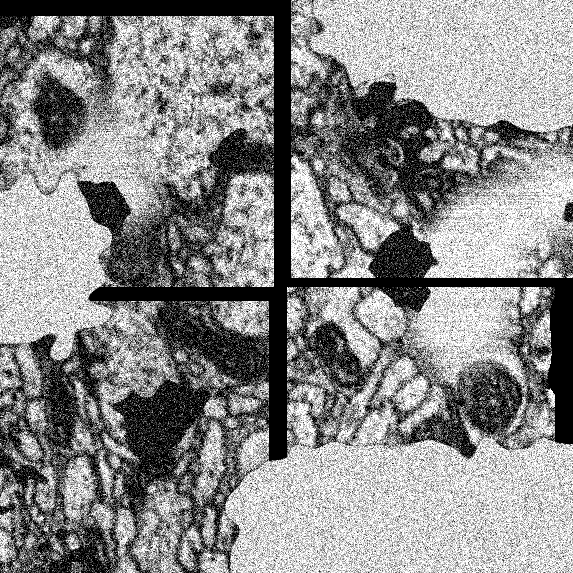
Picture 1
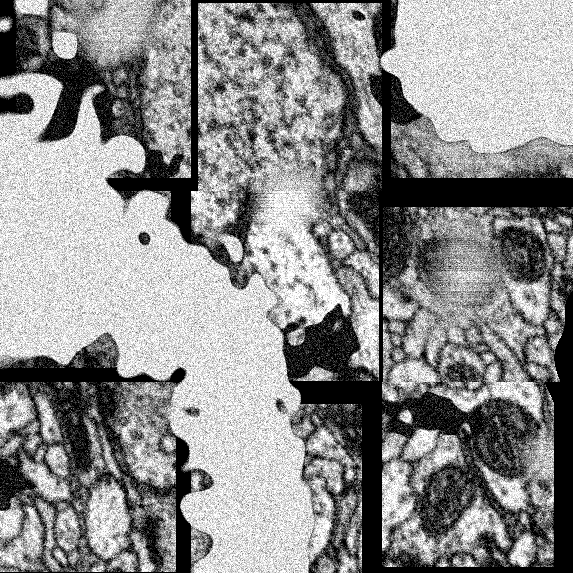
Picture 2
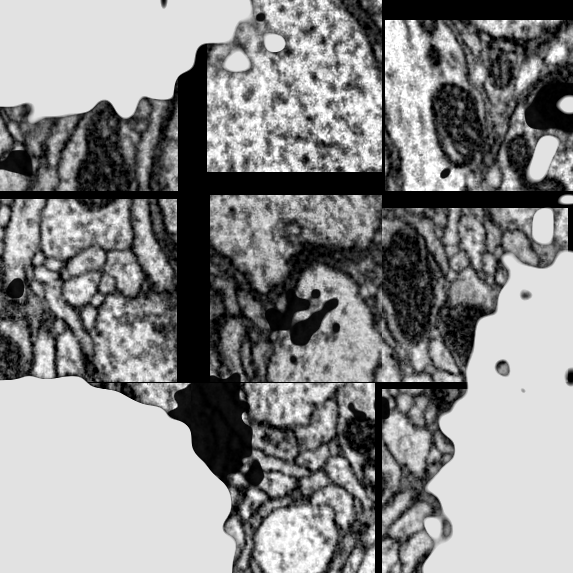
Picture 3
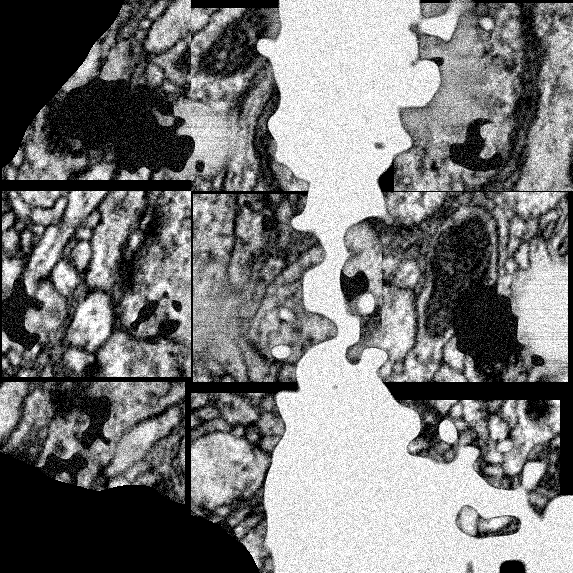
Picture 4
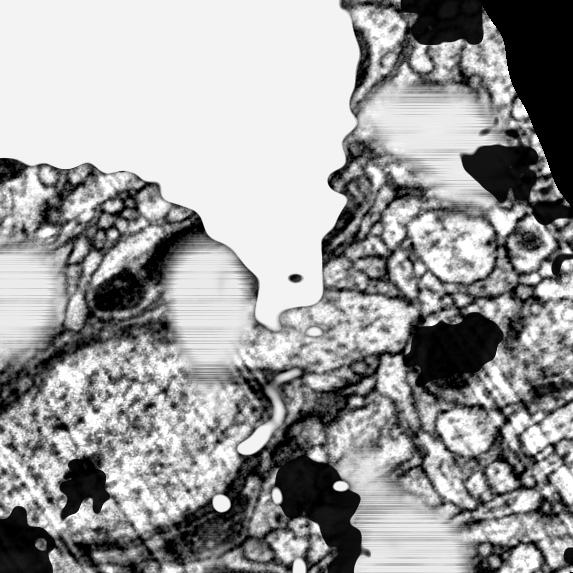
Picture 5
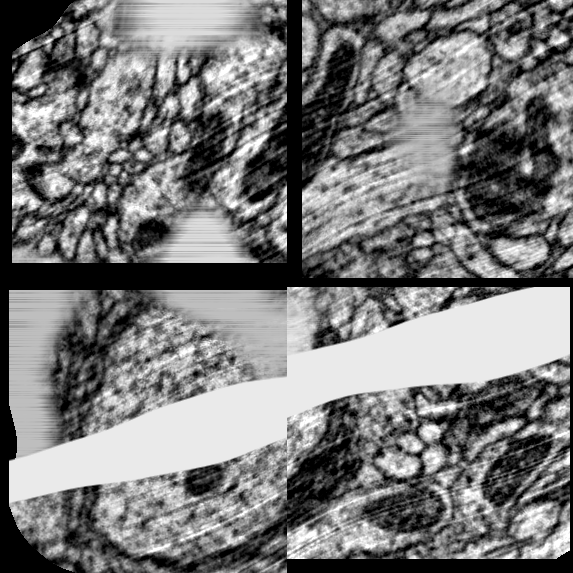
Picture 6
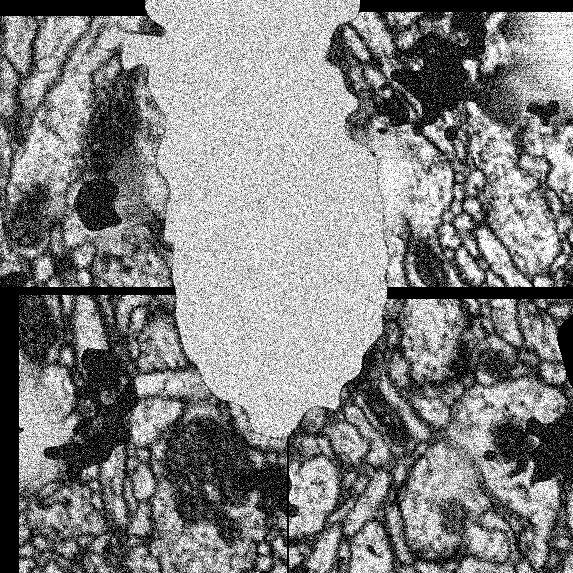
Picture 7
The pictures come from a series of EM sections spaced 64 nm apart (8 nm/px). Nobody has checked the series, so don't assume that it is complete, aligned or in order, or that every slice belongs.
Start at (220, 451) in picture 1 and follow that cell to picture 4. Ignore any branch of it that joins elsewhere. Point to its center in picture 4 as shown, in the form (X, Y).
(133, 448)

